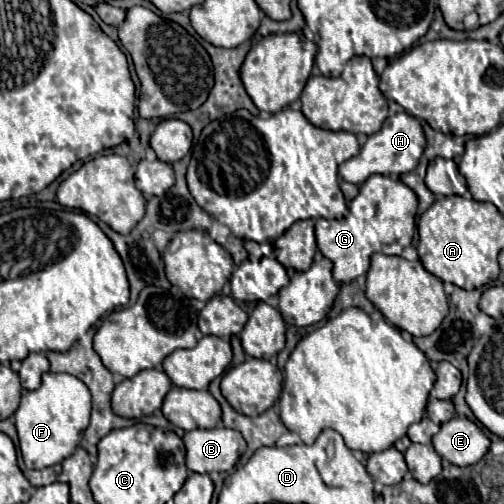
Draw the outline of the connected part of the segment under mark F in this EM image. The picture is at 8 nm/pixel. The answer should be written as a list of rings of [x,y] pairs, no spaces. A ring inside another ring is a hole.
[[[44,373],[42,385],[22,395],[20,407],[14,413],[20,451],[28,469],[44,469],[70,457],[90,421],[92,399],[88,387],[70,373]]]

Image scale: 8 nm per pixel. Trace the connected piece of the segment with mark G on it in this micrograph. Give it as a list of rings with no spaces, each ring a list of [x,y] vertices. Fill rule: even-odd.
[[[372,175],[360,185],[360,191],[350,201],[350,207],[347,208],[346,202],[346,209],[348,215],[342,219],[313,219],[318,249],[334,263],[332,273],[338,283],[350,283],[364,275],[368,271],[372,253],[382,251],[386,255],[400,255],[402,249],[412,243],[418,201],[412,189],[408,189],[402,181],[384,175]]]

